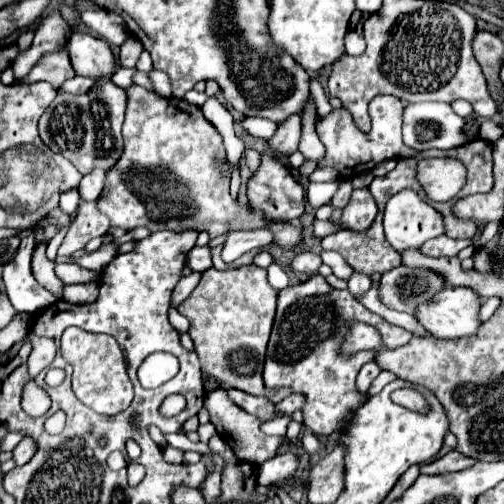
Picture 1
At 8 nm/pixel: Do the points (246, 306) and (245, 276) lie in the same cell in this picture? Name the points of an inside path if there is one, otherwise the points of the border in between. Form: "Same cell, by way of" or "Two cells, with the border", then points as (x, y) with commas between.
Same cell, by way of (249, 290)

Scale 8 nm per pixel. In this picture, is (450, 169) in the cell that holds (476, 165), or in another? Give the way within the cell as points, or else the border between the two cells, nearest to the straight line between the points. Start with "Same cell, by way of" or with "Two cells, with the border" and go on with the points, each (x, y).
Two cells, with the border (466, 169), (466, 179)

